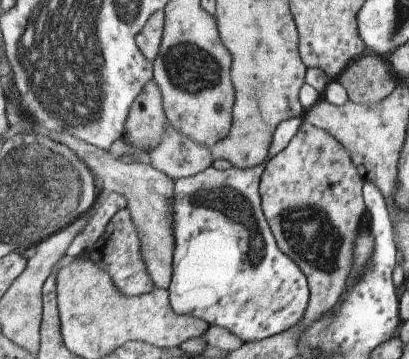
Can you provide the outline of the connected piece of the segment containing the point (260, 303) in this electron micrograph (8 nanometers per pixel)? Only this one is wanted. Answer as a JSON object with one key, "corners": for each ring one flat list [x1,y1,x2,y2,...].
{"corners":[[267,161,248,169,231,167,224,171,217,170,212,165,209,165,205,170,193,176,181,177,174,181,174,197,172,198,174,255,172,258,172,279,167,289,171,308,178,315,191,315,203,319,205,322,208,322,209,326,222,326,225,330,229,330,231,334,235,334,237,338,241,338,244,343,260,341,264,338,283,333,287,329,298,325,304,317,304,312,308,307,308,300,310,297,308,282,303,271,293,262,293,260,291,260,291,258,278,249,275,237,271,232,269,223,261,208,259,179,261,178,261,174,263,174,263,169,266,164]]}

